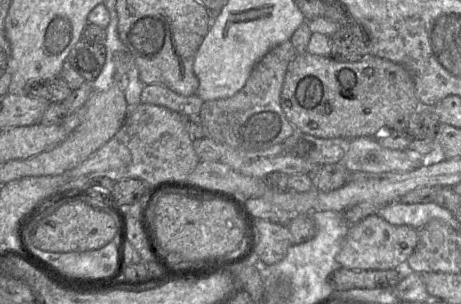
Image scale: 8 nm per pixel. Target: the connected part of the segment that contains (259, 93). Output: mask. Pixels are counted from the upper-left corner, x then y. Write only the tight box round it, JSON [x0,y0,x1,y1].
[199,40,297,151]

